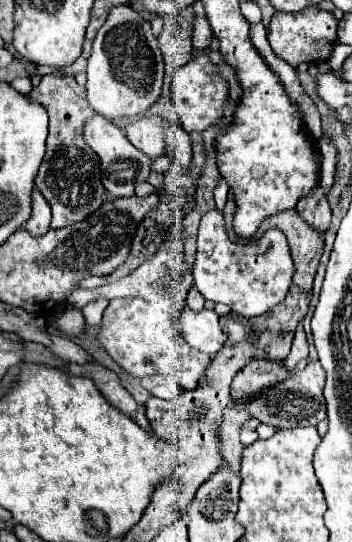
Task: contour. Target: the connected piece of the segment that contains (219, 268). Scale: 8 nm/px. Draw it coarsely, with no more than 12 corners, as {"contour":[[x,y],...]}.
{"contour":[[221,210],[199,224],[195,288],[255,318],[293,278],[287,238],[233,244]]}

